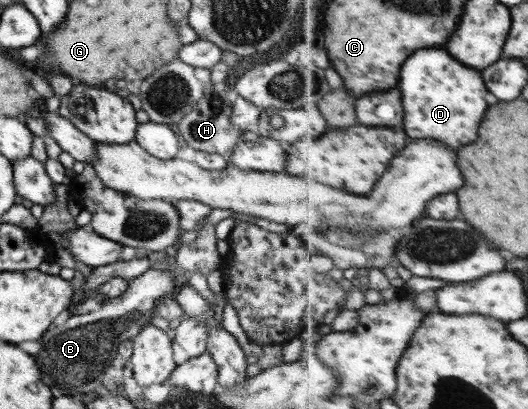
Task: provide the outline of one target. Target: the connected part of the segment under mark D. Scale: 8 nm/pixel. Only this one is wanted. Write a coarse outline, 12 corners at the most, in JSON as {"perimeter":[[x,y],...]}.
{"perimeter":[[448,51],[402,67],[410,139],[478,139],[482,75]]}

